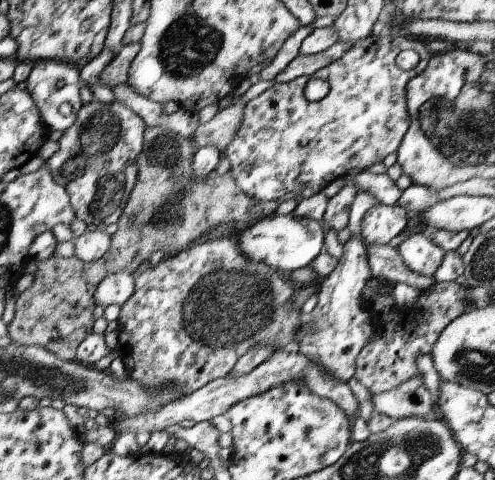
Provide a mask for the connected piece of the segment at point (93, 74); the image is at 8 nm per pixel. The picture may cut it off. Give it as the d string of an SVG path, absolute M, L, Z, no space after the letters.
M103 48L97 58L93 58L83 68L79 68L81 84L85 84L89 88L95 102L105 102L105 104L115 102L115 96L111 94L111 88L101 82L101 72L111 64L111 58L113 58L113 54L107 48Z

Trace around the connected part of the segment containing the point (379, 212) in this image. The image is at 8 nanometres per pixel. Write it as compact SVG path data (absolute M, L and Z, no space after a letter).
M373 206L361 220L361 240L365 246L387 246L407 224L409 214L403 206Z

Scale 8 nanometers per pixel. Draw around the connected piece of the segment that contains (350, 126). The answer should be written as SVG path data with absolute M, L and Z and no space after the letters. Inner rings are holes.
M393 32L389 36L373 36L369 34L363 40L351 44L351 48L341 54L335 62L327 64L325 68L317 70L311 78L325 80L329 84L329 92L319 102L309 102L303 96L309 76L301 76L287 84L273 84L269 90L259 94L257 98L249 100L243 108L241 128L237 130L235 138L229 142L225 156L231 164L231 178L235 180L237 188L261 202L273 202L285 194L301 194L305 188L319 188L323 190L329 182L337 178L345 178L351 170L367 170L371 164L383 162L383 158L391 152L397 152L411 120L407 114L407 98L405 86L411 78L419 76L425 66L429 64L431 54L427 52L425 44L419 38ZM401 50L415 50L419 56L419 64L409 72L403 72L395 66L395 56Z

